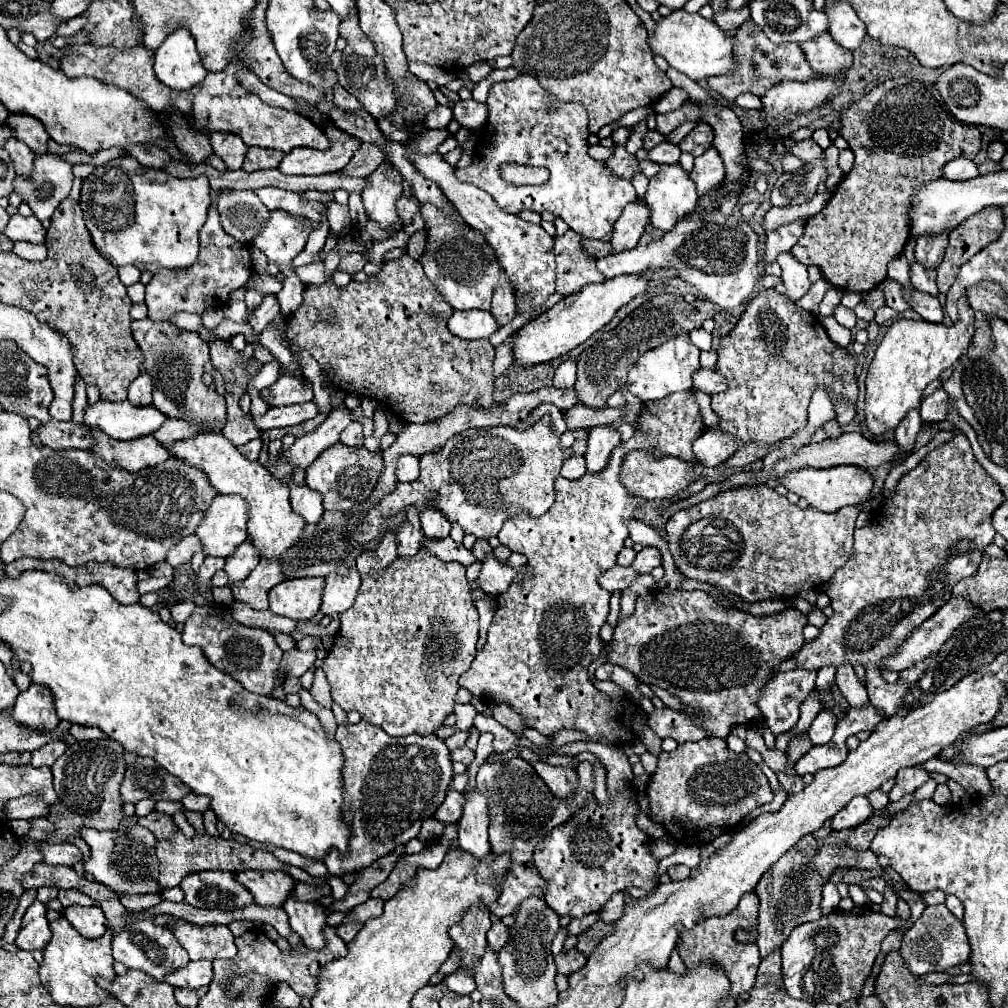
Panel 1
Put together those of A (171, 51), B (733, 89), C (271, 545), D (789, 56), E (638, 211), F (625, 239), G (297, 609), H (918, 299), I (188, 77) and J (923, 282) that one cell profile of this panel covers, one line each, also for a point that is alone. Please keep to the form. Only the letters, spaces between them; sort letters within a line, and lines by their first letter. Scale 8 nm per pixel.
A I
B D
C
E F
G
H
J

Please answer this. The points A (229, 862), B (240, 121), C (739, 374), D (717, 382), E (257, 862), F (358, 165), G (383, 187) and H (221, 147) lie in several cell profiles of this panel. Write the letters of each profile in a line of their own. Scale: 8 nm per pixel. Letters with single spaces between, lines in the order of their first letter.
A E
B
C
D
F
G
H

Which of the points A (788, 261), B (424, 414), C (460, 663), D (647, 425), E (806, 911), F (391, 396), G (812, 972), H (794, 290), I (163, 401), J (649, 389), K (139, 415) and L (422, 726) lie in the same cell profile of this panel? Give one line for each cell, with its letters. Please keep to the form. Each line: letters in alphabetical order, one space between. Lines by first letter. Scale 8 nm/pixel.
A H
B F
C L
D
E
G
I
J
K

